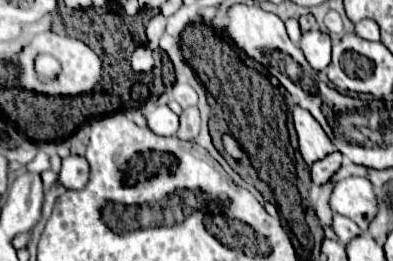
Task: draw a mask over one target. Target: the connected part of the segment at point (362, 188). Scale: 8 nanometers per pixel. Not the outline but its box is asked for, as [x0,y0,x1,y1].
[328,178,376,230]

